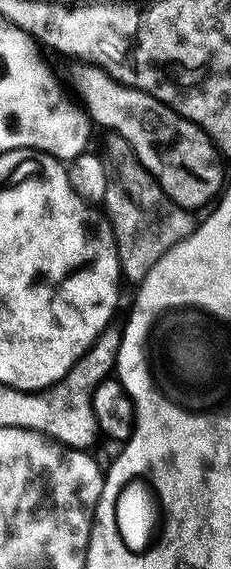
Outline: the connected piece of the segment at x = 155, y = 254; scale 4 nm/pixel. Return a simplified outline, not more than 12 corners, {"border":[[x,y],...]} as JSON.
{"border":[[121,136],[101,206],[138,284],[195,229]]}

